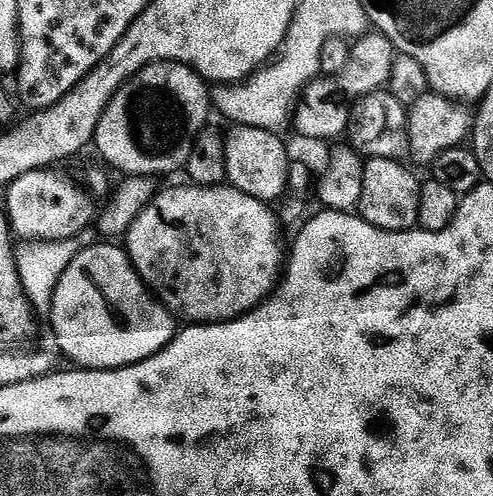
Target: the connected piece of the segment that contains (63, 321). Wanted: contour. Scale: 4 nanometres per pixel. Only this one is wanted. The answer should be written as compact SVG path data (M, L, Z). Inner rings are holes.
M114 242L83 247L73 262L64 270L54 291L54 305L50 307L49 319L54 319L54 336L62 347L62 352L70 360L75 360L82 370L113 370L138 364L166 348L176 335L175 317L165 304L152 295L142 282L134 265L131 264L125 247Z

